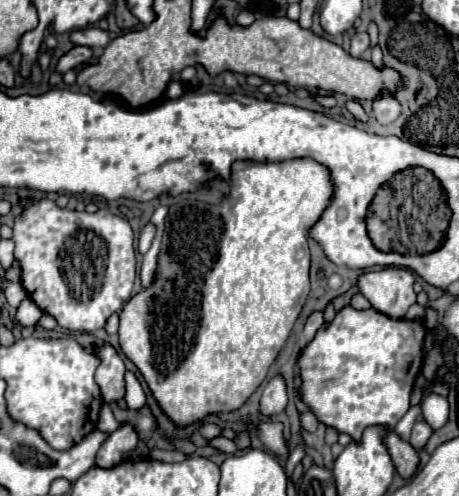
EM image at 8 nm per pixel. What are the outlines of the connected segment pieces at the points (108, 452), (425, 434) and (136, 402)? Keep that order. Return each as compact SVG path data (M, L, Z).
M124 423L118 431L114 431L102 443L102 447L100 447L98 455L96 455L96 465L98 467L116 465L126 451L132 451L136 447L136 441L138 441L138 435L136 435L134 427L128 425L128 423Z
M418 421L418 423L414 425L414 429L412 429L410 445L412 445L414 449L422 449L422 447L426 445L426 441L430 439L432 433L434 433L434 431L432 431L432 427L430 427L426 421Z
M126 371L124 383L126 383L126 395L124 395L124 399L126 399L126 403L128 403L128 409L134 409L134 411L136 411L136 409L144 407L144 403L146 403L146 393L144 393L140 381L136 379L136 375L134 375L132 371Z

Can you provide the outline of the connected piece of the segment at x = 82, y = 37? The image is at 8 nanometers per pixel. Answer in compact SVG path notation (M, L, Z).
M88 27L80 31L70 33L70 41L74 45L86 45L86 47L106 47L110 43L108 31L102 31L98 27Z

